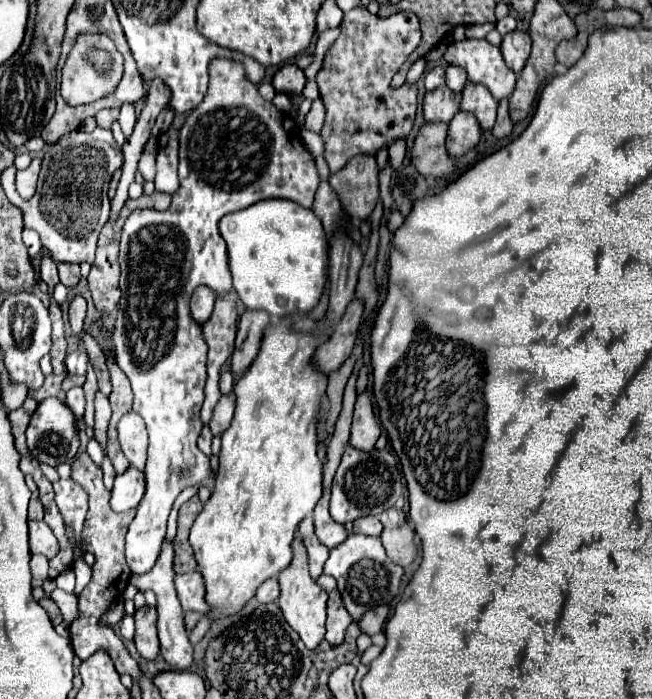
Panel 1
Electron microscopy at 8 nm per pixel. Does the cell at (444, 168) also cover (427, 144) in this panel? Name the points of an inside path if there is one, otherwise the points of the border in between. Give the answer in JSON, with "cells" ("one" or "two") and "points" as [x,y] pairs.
{"cells":"one","points":[[437,153]]}

